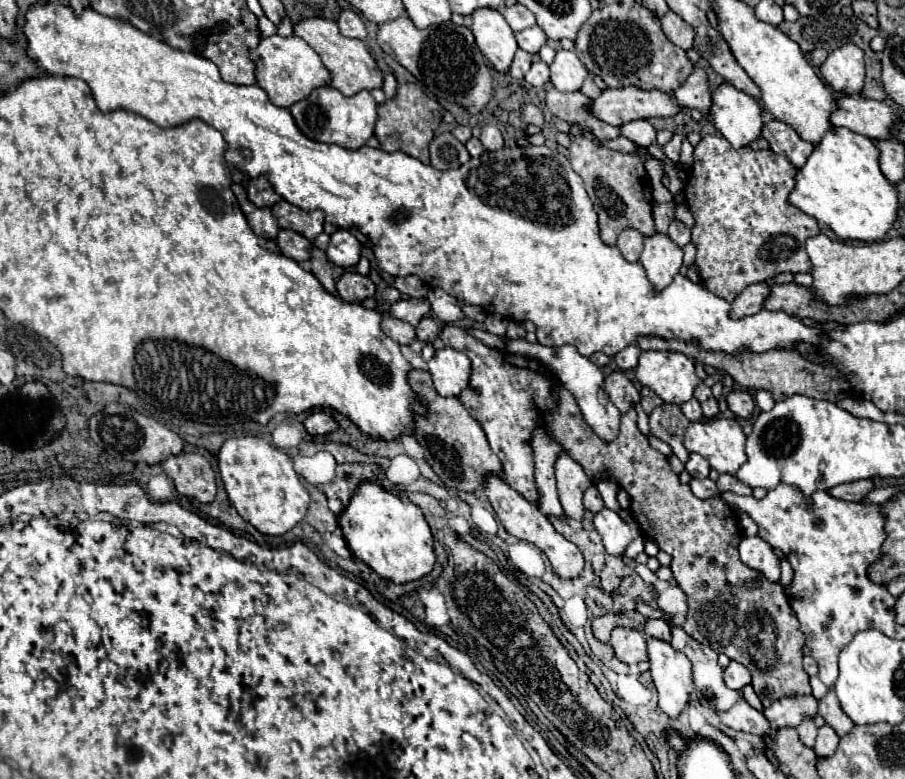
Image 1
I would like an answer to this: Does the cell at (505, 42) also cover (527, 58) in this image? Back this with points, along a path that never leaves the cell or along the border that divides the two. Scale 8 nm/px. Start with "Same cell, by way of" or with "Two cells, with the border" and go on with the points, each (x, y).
Two cells, with the border (508, 74), (511, 63), (513, 62), (515, 53), (517, 52), (518, 48)

